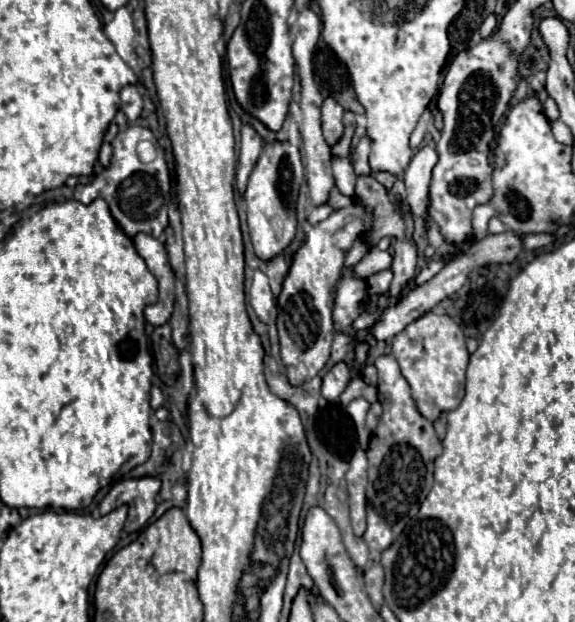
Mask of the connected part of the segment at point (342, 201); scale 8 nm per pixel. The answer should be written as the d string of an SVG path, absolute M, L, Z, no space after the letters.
M333 187L333 189L331 189L329 199L327 199L327 205L331 205L335 211L339 211L339 209L343 209L343 207L349 207L349 205L353 205L353 203L355 203L355 201L353 201L353 197L343 195L337 187Z

